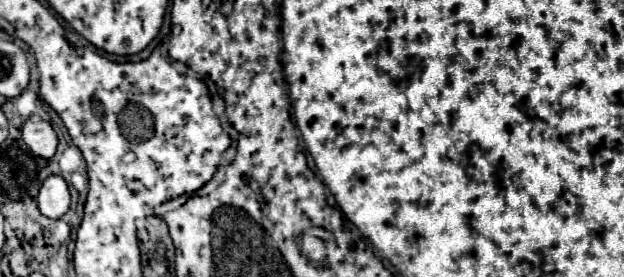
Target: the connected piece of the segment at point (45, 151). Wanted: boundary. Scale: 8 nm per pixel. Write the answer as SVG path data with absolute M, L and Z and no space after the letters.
M28 119L22 127L22 139L32 149L32 153L42 159L50 159L58 147L58 137L48 121Z

